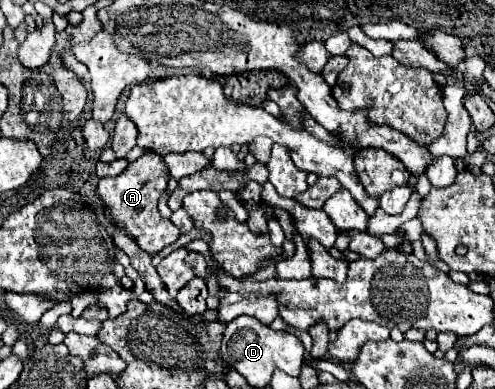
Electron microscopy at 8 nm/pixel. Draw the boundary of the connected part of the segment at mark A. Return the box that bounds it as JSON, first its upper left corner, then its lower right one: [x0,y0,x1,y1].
[97,152,181,254]

